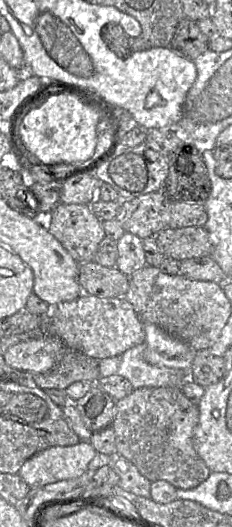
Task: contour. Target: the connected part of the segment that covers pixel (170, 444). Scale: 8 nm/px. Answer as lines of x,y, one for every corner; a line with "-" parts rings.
179,387
134,389
115,404
112,428
116,452
128,459
150,482
164,480
177,489
193,489
211,474
194,448
198,421
198,406
191,403

